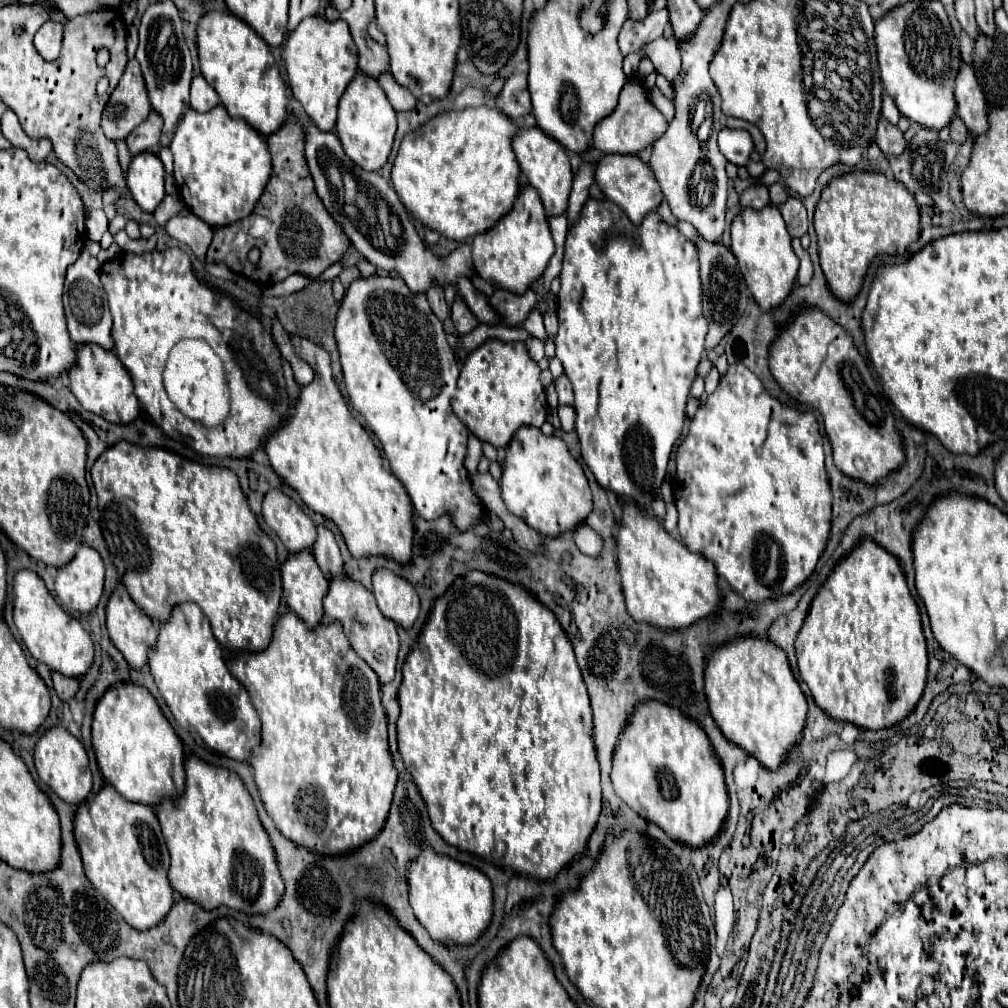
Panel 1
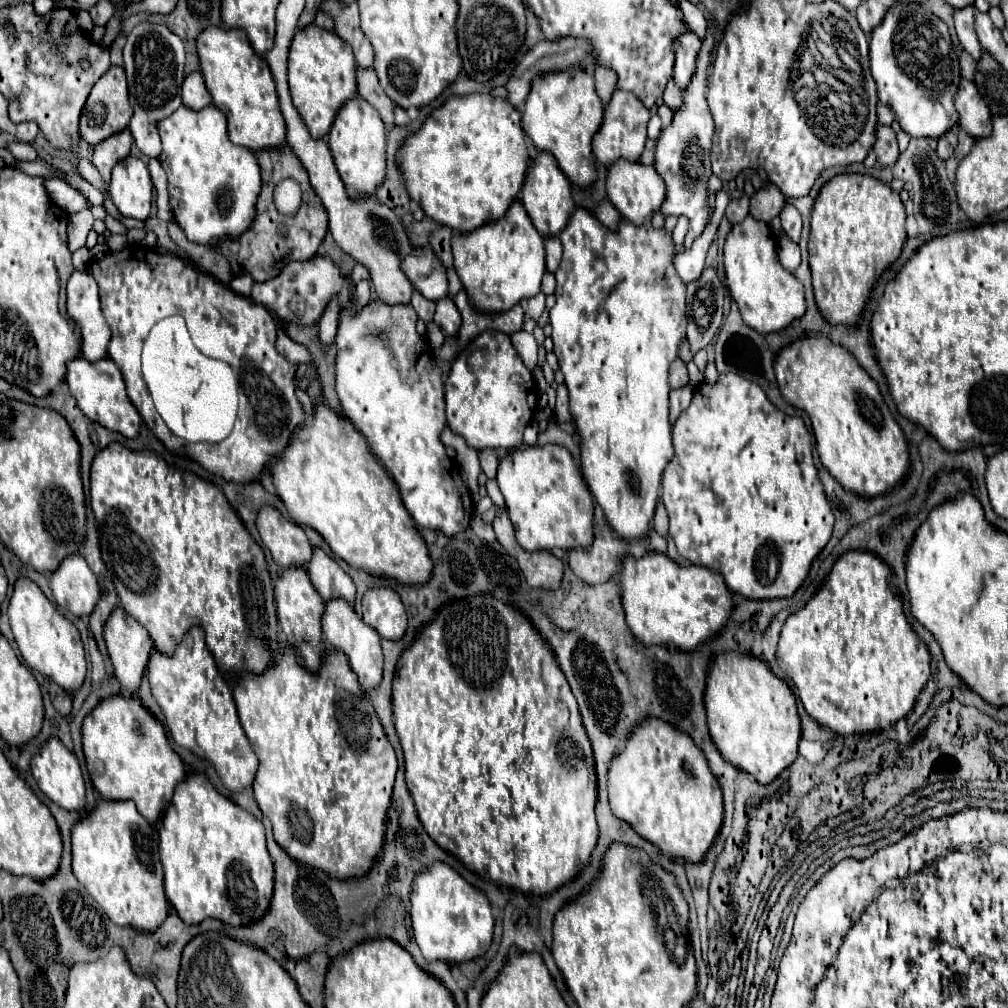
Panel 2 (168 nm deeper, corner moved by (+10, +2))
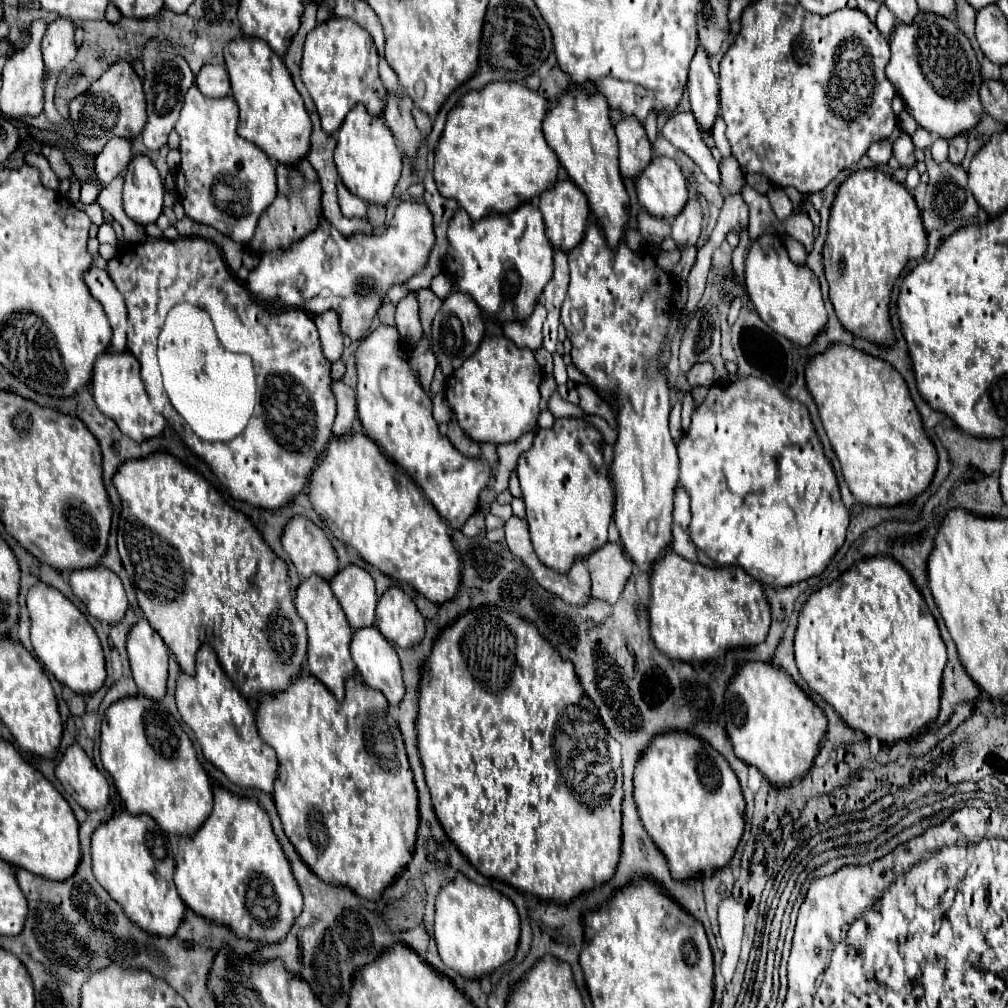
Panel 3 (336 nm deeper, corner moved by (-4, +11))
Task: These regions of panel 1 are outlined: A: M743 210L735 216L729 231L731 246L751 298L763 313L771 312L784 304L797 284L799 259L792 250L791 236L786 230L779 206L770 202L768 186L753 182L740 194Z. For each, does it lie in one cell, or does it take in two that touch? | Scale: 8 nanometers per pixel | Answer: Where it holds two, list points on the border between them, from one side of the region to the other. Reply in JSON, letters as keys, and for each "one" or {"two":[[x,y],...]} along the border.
{"A":{"two":[[770,204],[766,204],[761,209],[743,208]]}}

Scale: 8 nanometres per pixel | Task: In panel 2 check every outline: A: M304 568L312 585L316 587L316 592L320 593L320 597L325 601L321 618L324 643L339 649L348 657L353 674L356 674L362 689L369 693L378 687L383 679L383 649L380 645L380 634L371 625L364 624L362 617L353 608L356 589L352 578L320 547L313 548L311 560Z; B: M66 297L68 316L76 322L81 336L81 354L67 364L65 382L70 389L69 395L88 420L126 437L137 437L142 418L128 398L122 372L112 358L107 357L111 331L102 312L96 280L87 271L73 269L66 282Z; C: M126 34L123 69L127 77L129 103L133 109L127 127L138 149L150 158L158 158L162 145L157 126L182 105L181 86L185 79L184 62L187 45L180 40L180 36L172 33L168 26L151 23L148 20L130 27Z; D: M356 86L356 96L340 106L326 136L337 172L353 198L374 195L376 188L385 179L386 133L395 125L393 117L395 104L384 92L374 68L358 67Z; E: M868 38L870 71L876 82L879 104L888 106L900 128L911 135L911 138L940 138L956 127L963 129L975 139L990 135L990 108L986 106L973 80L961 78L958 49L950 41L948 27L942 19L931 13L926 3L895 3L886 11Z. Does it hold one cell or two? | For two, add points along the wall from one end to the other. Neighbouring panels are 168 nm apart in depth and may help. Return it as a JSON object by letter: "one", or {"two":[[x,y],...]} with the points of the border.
{"A":{"two":[[325,601],[341,596],[352,604]]},"B":{"two":[[81,353],[89,360],[98,360],[103,356],[106,357]]},"C":"one","D":{"two":[[357,94],[377,112],[386,130]]},"E":{"two":[[961,78],[953,100],[953,105],[958,115],[957,126]]}}

